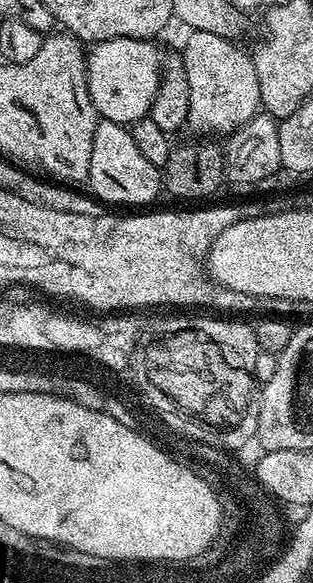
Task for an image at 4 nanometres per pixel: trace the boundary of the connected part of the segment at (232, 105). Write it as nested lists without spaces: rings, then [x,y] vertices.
[[[209,31],[200,33],[192,32],[191,38],[187,41],[187,46],[181,49],[185,71],[189,75],[189,115],[187,125],[195,128],[199,135],[215,135],[211,133],[223,133],[230,135],[235,130],[240,129],[249,119],[253,119],[255,114],[260,112],[261,91],[257,83],[257,71],[251,62],[251,53],[248,50],[238,49],[234,40],[213,35]]]

